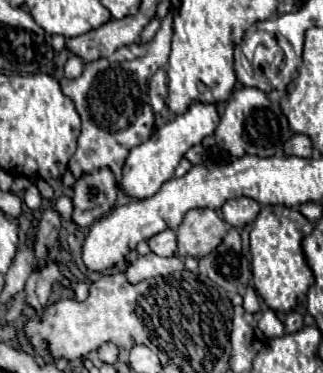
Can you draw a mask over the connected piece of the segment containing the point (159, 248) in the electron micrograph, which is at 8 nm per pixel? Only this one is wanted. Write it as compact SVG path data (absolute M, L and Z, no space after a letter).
M165 229L161 233L157 233L155 237L149 239L149 247L153 253L157 255L163 255L163 257L169 257L169 255L175 255L177 251L177 235L173 229Z

